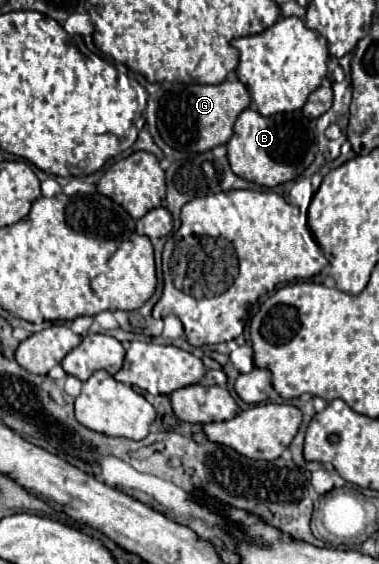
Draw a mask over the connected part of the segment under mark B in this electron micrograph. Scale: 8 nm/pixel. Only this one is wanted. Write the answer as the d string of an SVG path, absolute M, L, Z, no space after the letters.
M248 107L238 115L234 123L234 135L226 147L230 167L238 177L262 187L276 187L280 183L292 181L294 177L300 177L314 161L312 123L302 117L300 111L262 117L256 109Z

